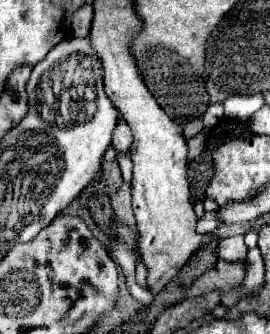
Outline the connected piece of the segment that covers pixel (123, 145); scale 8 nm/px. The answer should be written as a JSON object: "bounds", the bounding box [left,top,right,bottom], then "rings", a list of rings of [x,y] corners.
{"bounds":[113,119,133,153],"rings":[[[121,119],[115,127],[115,133],[113,133],[113,147],[121,153],[129,153],[129,147],[131,147],[131,141],[133,141],[133,135],[131,135],[131,129],[129,125]]]}

